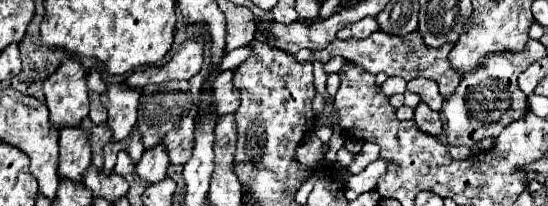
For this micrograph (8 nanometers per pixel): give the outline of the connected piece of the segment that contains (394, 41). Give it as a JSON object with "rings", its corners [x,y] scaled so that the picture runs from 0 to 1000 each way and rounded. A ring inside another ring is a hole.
{"rings":[[[688,146],[673,184],[662,184],[662,194],[611,194],[593,243],[571,252],[571,272],[589,311],[600,301],[608,272],[626,272],[630,291],[641,291],[641,301],[662,320],[677,359],[703,350],[706,369],[732,369],[743,398],[761,369],[772,369],[772,379],[797,398],[805,466],[823,466],[827,437],[841,398],[841,359],[819,311],[819,282],[816,282],[823,243],[827,243],[827,214],[801,223],[801,233],[779,233],[761,146],[743,175],[717,175],[717,165],[703,165],[703,155]]]}

